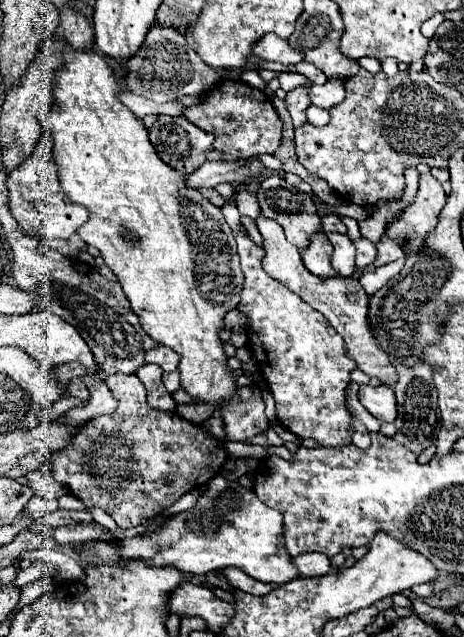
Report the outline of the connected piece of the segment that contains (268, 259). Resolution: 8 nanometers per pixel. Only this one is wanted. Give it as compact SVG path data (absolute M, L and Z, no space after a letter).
M262 215L258 217L258 231L264 237L264 271L278 279L282 285L286 285L290 291L294 291L296 295L300 295L310 307L314 307L316 311L320 311L328 323L336 329L336 333L344 339L346 345L346 353L358 363L358 367L370 375L370 377L378 377L382 379L382 383L386 385L394 385L396 383L396 369L394 365L388 361L388 355L378 347L376 339L370 333L368 327L368 295L366 291L360 287L358 279L352 277L332 277L332 279L322 279L312 275L310 271L306 271L302 259L300 259L300 251L288 243L282 227L270 219L264 219Z

